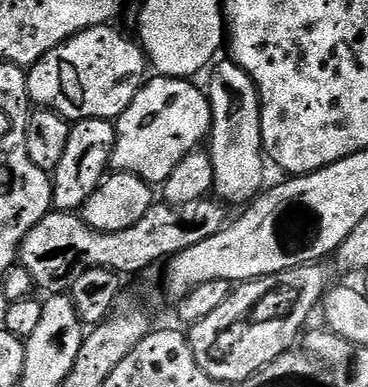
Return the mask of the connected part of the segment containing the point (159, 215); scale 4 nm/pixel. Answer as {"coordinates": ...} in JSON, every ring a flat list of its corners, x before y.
{"coordinates":[[211,196,181,205,153,203,134,227,113,233,91,229,79,212,53,211,41,219,26,239,22,239,18,264,29,272,37,290,45,289,48,295,64,295,88,269,109,269,119,275,140,273,155,261,164,263,178,256,186,251,186,247,198,247,202,239,210,239,210,235,229,224,230,216,223,208,227,209]]}

